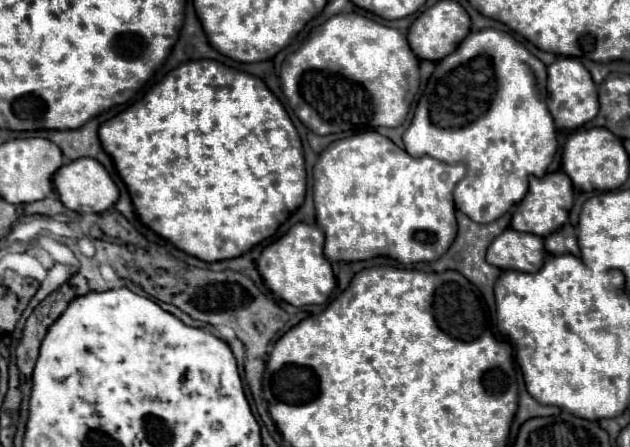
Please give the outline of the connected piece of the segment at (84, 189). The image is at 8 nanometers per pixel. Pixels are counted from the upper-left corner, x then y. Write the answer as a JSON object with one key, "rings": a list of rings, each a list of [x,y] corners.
{"rings":[[[74,160],[64,164],[56,174],[54,174],[54,186],[60,194],[62,204],[66,208],[78,212],[78,214],[98,214],[108,210],[110,206],[116,204],[120,198],[120,190],[106,172],[106,168],[98,160]]]}

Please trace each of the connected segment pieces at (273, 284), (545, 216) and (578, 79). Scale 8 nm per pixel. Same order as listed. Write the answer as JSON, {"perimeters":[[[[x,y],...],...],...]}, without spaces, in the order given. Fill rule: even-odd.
{"perimeters":[[[[294,224],[282,238],[264,248],[256,266],[268,288],[292,306],[324,304],[336,286],[334,270],[324,256],[324,232],[318,226]]],[[[562,170],[550,172],[550,174],[542,176],[542,178],[530,176],[530,190],[524,196],[524,200],[516,206],[510,226],[514,230],[518,230],[518,232],[530,232],[530,234],[538,234],[538,236],[548,236],[548,234],[560,230],[568,222],[568,214],[570,214],[572,204],[574,204],[572,180]]],[[[558,58],[548,66],[548,108],[560,130],[576,130],[598,114],[598,90],[590,72],[578,58]]]]}

